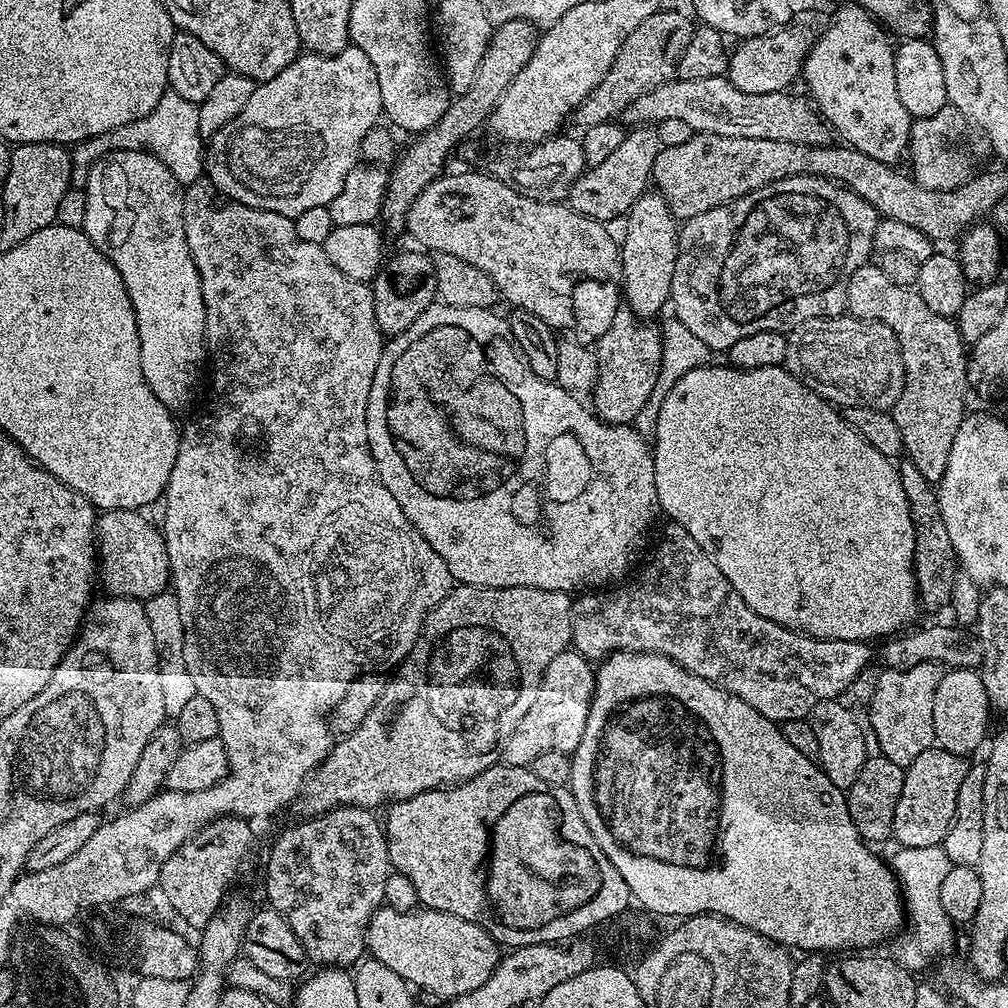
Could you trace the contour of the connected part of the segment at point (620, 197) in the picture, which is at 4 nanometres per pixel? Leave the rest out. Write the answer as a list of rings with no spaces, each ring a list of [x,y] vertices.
[[[633,127],[625,135],[624,141],[614,149],[614,154],[609,154],[603,162],[598,162],[598,166],[583,171],[573,181],[566,197],[568,207],[586,218],[601,222],[619,221],[627,217],[638,197],[649,191],[654,158],[658,158],[661,147],[655,127]]]

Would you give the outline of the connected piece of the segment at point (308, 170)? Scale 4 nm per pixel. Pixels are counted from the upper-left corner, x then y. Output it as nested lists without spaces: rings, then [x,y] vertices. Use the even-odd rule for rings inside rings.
[[[349,46],[333,56],[301,54],[296,57],[294,62],[290,62],[290,66],[286,66],[286,70],[282,70],[282,74],[274,74],[274,78],[259,81],[250,102],[246,102],[242,114],[238,114],[238,118],[234,118],[230,122],[226,122],[226,126],[222,126],[222,130],[218,130],[218,134],[210,137],[206,144],[207,179],[211,180],[223,196],[242,202],[246,206],[254,206],[258,210],[270,210],[274,214],[301,218],[300,216],[314,211],[315,208],[327,209],[328,204],[334,202],[338,190],[342,190],[342,182],[346,182],[346,174],[350,174],[352,167],[361,159],[360,147],[363,138],[371,128],[378,124],[383,111],[382,90],[378,90],[378,74],[374,74],[374,65],[370,63],[370,58],[366,58],[366,54],[360,48]]]

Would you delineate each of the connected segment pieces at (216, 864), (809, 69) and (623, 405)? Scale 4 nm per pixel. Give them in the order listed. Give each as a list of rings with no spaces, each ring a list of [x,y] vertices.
[[[221,816],[203,829],[201,838],[184,844],[162,866],[159,891],[164,891],[168,904],[195,930],[203,930],[214,918],[226,897],[232,883],[244,864],[244,859],[252,852],[253,825],[241,816]]]
[[[859,3],[842,5],[836,21],[811,41],[802,80],[808,83],[807,95],[819,115],[847,147],[895,165],[896,159],[907,153],[914,118],[898,99],[898,82],[894,82],[896,54],[884,35],[885,29]]]
[[[627,306],[614,314],[614,322],[606,334],[596,341],[597,380],[590,391],[591,407],[605,424],[631,425],[646,406],[658,382],[662,362],[662,340],[655,323],[641,320]]]

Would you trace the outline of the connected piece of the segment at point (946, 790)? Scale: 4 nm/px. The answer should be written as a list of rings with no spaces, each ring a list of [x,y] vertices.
[[[933,746],[926,749],[909,768],[904,769],[902,798],[894,810],[894,826],[891,839],[901,848],[934,848],[943,845],[946,834],[954,822],[954,810],[958,806],[958,789],[966,778],[969,761],[965,757]]]

